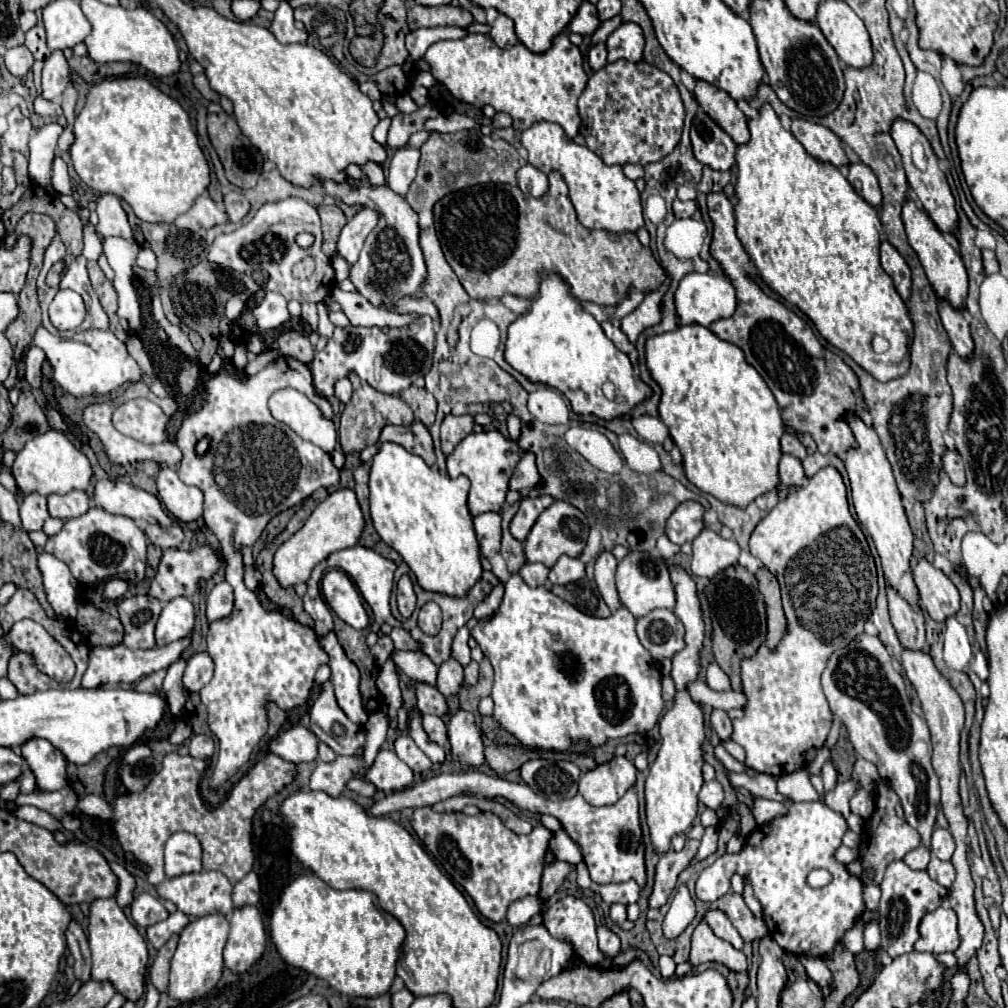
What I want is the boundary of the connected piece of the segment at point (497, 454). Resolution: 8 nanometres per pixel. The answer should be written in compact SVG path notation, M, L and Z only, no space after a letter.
M480 432L480 434L468 434L456 450L446 458L448 474L450 478L456 478L464 474L470 480L470 494L468 494L468 510L472 516L484 514L484 512L500 512L504 506L506 494L508 494L508 482L510 476L520 460L520 446L508 438L504 438L500 432Z

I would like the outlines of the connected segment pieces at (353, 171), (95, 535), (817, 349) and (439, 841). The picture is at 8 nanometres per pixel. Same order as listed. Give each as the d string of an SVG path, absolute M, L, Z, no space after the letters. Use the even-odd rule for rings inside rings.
M358 164L346 166L346 176L352 180L358 180L358 186L350 186L346 180L344 182L334 182L326 178L318 178L318 188L348 204L348 206L370 206L372 210L378 210L380 220L378 226L372 230L372 234L364 242L364 250L360 254L360 260L356 266L350 268L350 280L358 288L358 292L368 298L374 306L380 306L380 302L392 302L392 298L400 298L400 294L420 294L420 286L424 282L426 266L424 266L424 256L420 254L420 244L418 244L418 218L416 212L408 206L404 198L398 194L392 194L388 186L372 186L370 178L366 176L364 168Z
M90 508L86 514L66 520L64 528L48 538L44 550L62 560L80 584L98 584L124 572L136 572L138 576L144 576L146 568L144 532L132 518L108 514L100 508Z
M722 192L708 194L708 214L714 224L710 254L720 262L726 278L736 288L738 300L734 314L730 318L712 322L710 330L718 338L740 346L746 352L748 362L760 370L780 406L784 426L790 426L796 434L810 434L818 444L818 452L842 456L844 450L852 446L854 438L848 430L848 424L840 422L840 416L846 410L852 410L860 416L864 414L858 410L854 398L854 394L860 394L856 374L844 364L840 356L828 352L818 342L812 328L802 318L788 310L782 302L766 296L762 288L750 278L746 270L750 256L746 254L734 230L734 206Z
M416 808L410 824L428 852L460 884L474 900L480 914L488 920L504 920L506 906L524 896L536 896L544 870L544 856L552 832L536 826L528 836L518 836L492 812L466 816L464 812L434 812L432 808ZM458 860L458 878L456 878Z

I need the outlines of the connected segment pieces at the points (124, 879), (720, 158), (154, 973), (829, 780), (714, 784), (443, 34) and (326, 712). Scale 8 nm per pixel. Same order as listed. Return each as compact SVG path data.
M109 862L109 865L112 870L114 870L114 874L118 876L118 880L120 880L120 886L118 886L118 894L116 894L116 900L118 900L118 904L124 908L124 906L130 906L130 902L132 902L132 898L134 898L134 876L124 868L124 866L120 866L120 864L116 864L116 862Z
M706 112L696 114L690 128L690 140L700 164L712 170L730 170L734 166L738 146Z
M174 934L156 954L154 962L152 962L152 968L150 968L150 978L152 978L152 984L160 990L160 992L166 992L168 988L168 972L170 972L170 960L172 960L172 954L176 950L176 944L178 944L178 934Z
M824 764L822 768L822 780L824 780L824 790L830 792L834 790L834 786L838 784L838 776L836 776L836 770L832 764Z
M718 780L704 782L704 786L702 786L700 794L698 794L698 800L700 800L704 806L712 808L712 810L720 808L720 804L722 804L722 800L724 800L724 790L722 790L720 782L718 782Z
M444 26L444 28L418 28L412 30L406 38L406 48L412 54L412 58L422 58L424 52L438 40L458 40L468 36L466 28L458 26Z
M332 682L322 684L320 696L310 708L310 730L336 754L356 754L356 750L364 746L366 740L364 728L350 722L340 710L334 698Z

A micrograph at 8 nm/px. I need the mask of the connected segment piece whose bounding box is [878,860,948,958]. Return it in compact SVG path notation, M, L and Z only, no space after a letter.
M894 860L884 874L882 880L882 898L880 898L880 932L882 932L882 950L886 950L892 958L900 954L908 954L914 948L918 934L918 924L924 914L936 910L946 898L948 890L932 880L926 872L908 868L902 860Z

